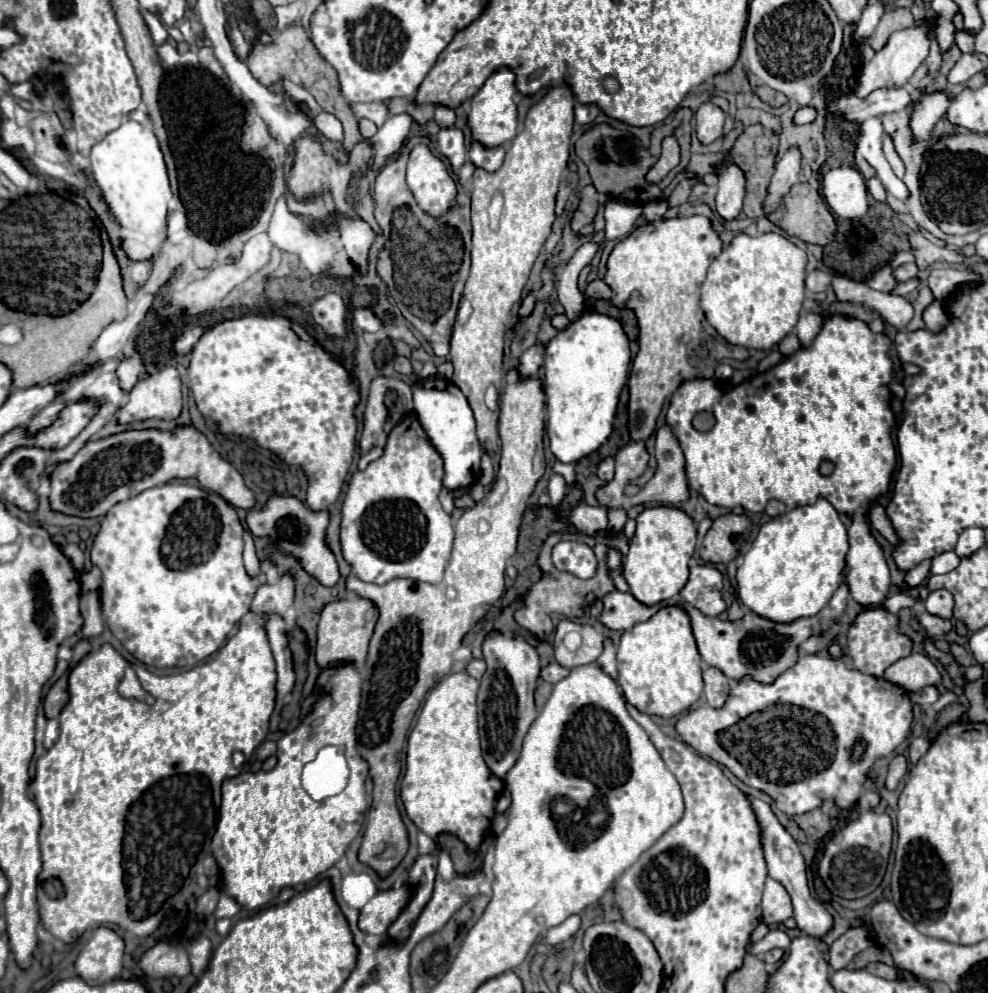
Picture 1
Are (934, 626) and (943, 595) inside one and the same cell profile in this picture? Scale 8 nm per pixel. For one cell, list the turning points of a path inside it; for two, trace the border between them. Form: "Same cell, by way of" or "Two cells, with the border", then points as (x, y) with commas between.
Two cells, with the border (923, 610), (925, 612), (931, 613), (932, 615), (952, 620)

